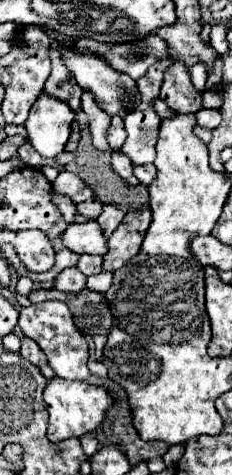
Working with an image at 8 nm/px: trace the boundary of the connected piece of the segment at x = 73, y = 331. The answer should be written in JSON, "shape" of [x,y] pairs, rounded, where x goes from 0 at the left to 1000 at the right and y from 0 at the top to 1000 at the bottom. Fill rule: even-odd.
{"shape":[[[194,634],[194,638],[159,638],[159,642],[116,642],[116,646],[91,646],[82,655],[82,693],[108,709],[142,714],[177,739],[203,747],[211,756],[211,768],[228,773],[237,789],[246,794],[272,794],[272,798],[332,798],[332,802],[362,802],[401,811],[444,811],[444,815],[470,815],[478,823],[496,823],[522,844],[496,848],[470,865],[461,865],[461,882],[504,882],[504,878],[530,878],[530,874],[556,874],[556,848],[547,848],[547,832],[539,823],[487,806],[478,798],[418,798],[409,789],[384,785],[375,777],[375,760],[384,756],[384,731],[375,709],[349,701],[349,693],[323,684],[315,676],[315,663],[297,655],[297,646],[263,634]]]}

